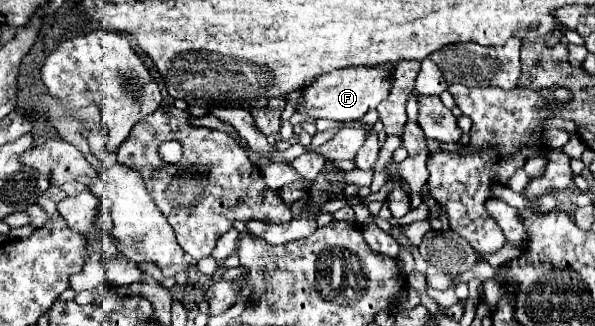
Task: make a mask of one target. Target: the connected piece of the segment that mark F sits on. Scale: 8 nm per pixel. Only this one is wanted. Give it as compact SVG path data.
M392 66L348 68L348 70L330 72L326 76L318 76L312 84L308 84L300 90L300 96L304 102L300 106L296 106L296 110L314 120L318 120L318 118L328 118L328 120L336 120L336 122L358 120L368 110L376 108L388 96L390 70L392 70Z

